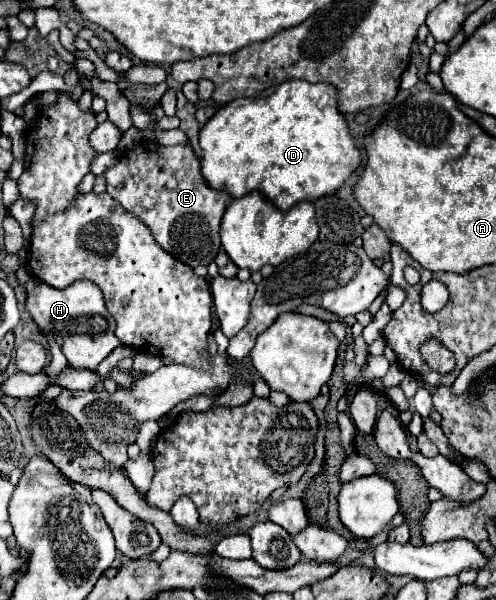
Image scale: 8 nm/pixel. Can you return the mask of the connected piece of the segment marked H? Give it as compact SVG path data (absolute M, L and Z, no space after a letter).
M29 278L25 284L27 300L25 308L37 324L39 332L47 338L59 342L65 358L73 368L89 368L95 370L101 360L105 360L121 342L115 336L115 320L109 316L103 294L93 282L75 280L71 286L63 290L53 290L49 284Z

